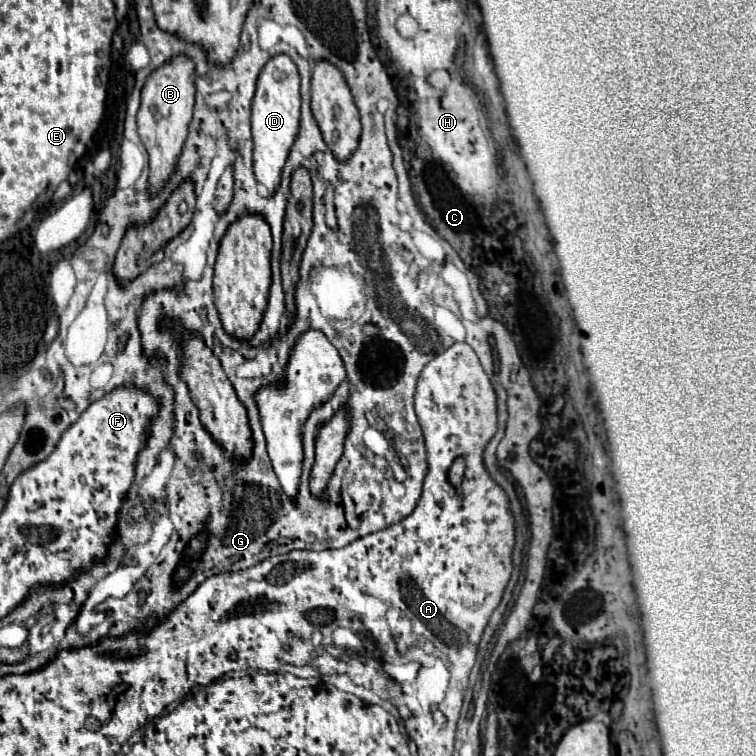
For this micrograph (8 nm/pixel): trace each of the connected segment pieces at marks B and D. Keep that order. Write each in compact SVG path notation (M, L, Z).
M175 56L175 60L167 60L163 68L157 68L155 72L151 72L151 76L147 76L147 82L141 92L137 126L139 136L149 152L151 192L157 192L173 172L175 160L187 138L187 128L193 116L193 104L195 104L195 64L191 64L187 56Z
M275 54L269 58L269 62L263 66L257 90L253 96L251 106L251 130L253 130L253 170L259 184L263 184L269 194L273 194L281 180L283 164L289 156L289 148L299 132L299 74L297 66L287 54Z

